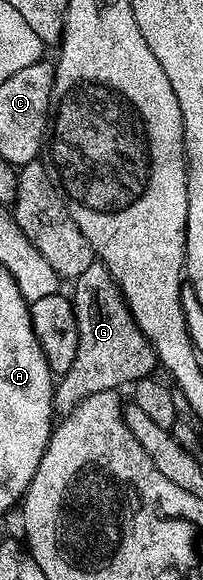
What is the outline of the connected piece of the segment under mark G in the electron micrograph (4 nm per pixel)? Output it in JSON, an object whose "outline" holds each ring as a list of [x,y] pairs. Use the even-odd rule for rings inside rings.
{"outline":[[[90,265],[88,271],[73,278],[72,285],[78,346],[72,367],[61,374],[54,387],[54,412],[58,415],[71,413],[88,395],[118,391],[121,385],[133,386],[135,381],[143,381],[155,372],[153,369],[159,368],[154,348],[130,316],[130,308],[105,265]]]}

